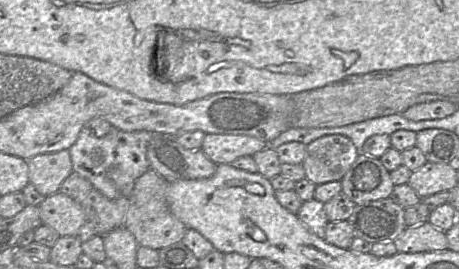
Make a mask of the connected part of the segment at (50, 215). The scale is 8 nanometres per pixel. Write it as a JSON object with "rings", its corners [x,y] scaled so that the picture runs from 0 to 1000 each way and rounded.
{"rings":[[[122,714],[83,762],[89,833],[118,851],[131,877],[163,877],[190,822],[183,777],[150,729]]]}

